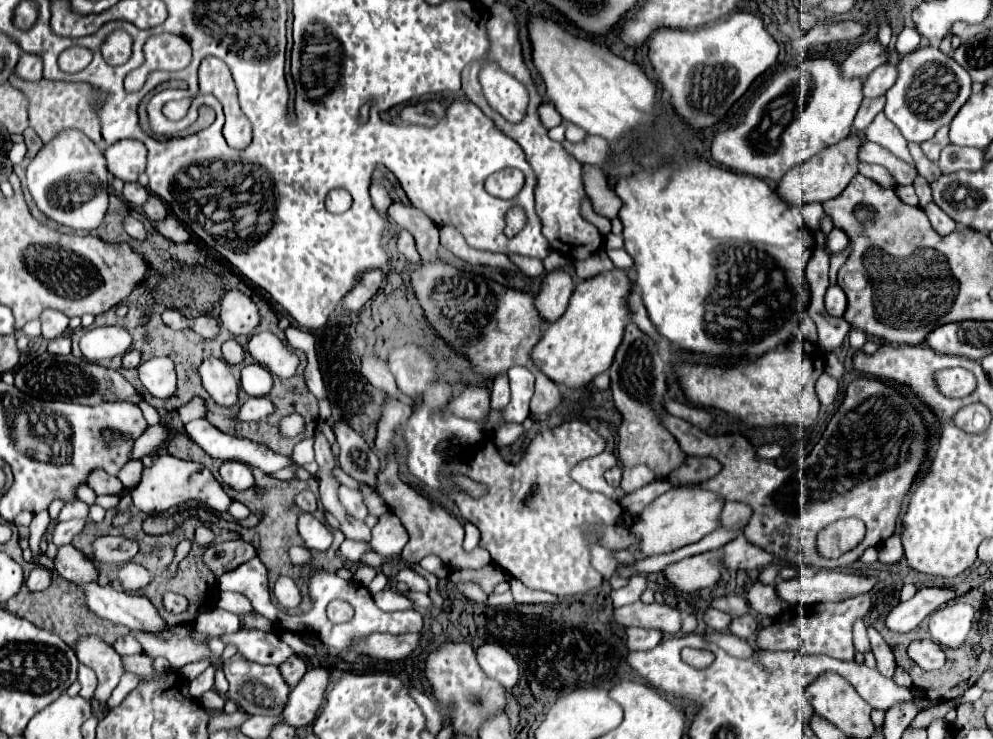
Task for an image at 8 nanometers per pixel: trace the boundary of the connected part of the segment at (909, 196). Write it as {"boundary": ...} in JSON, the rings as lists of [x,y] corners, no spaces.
{"boundary":[[[909,184],[909,186],[901,186],[901,188],[895,188],[895,192],[897,192],[897,196],[899,196],[905,204],[913,204],[913,206],[917,206],[917,194],[915,194],[913,184]]]}

